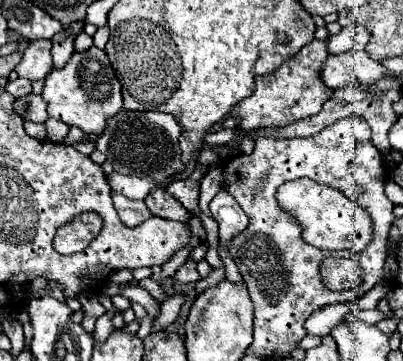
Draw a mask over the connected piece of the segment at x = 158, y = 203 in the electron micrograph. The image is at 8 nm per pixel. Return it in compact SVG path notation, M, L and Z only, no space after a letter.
M162 189L152 191L144 203L150 209L150 213L156 217L164 217L170 221L182 221L182 223L190 221L188 209L180 201L176 201L170 193L166 193Z

